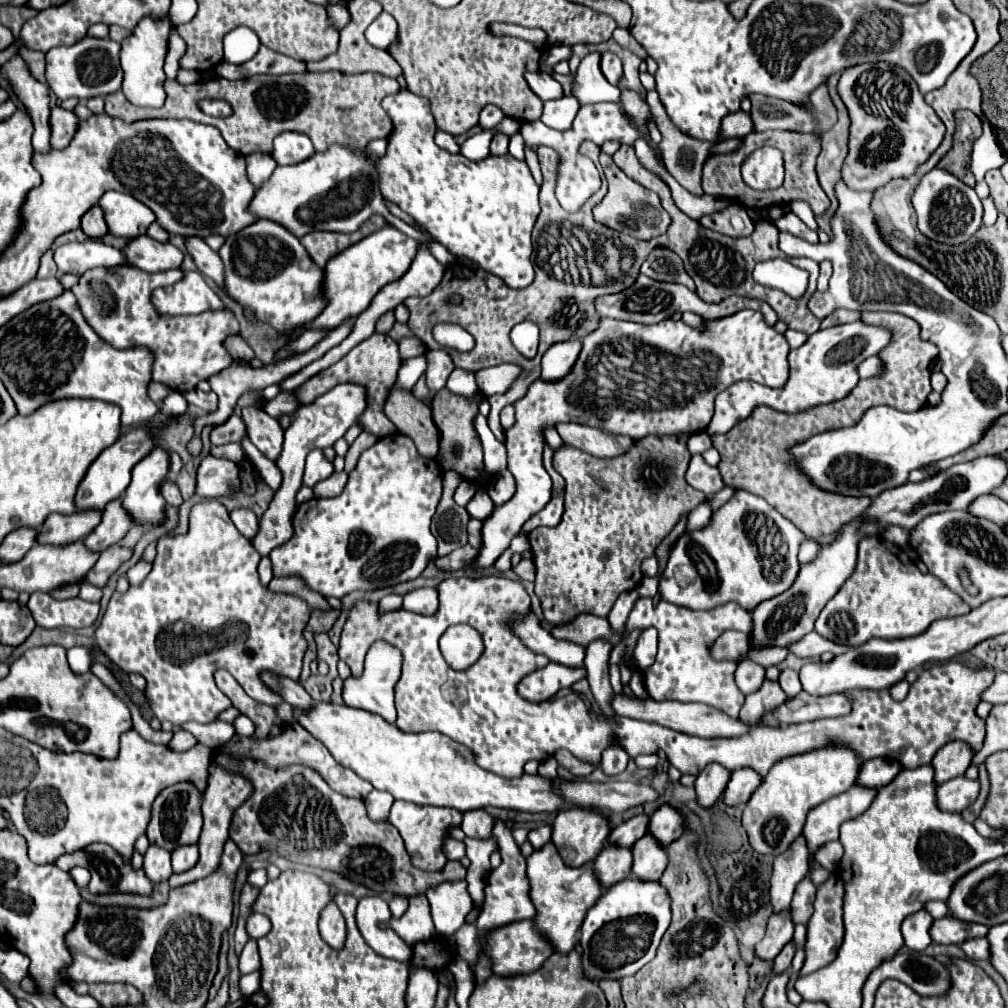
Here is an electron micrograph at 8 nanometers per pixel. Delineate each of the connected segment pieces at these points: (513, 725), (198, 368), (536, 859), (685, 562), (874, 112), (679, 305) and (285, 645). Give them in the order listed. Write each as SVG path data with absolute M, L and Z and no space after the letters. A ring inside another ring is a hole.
M461 576L443 580L437 592L439 610L433 616L413 614L405 608L381 616L375 602L359 600L349 610L349 618L341 632L337 654L351 668L353 676L361 676L363 658L373 642L383 640L401 650L403 672L395 684L395 726L403 732L437 730L461 746L467 746L481 768L503 778L523 774L525 762L547 760L561 748L567 748L581 760L599 764L601 752L609 746L615 728L600 712L593 713L579 694L573 690L559 690L543 702L529 702L517 694L521 678L549 664L547 656L527 650L505 626L511 614L525 614L531 608L523 584L503 576ZM451 624L473 626L485 642L485 652L479 662L461 672L453 670L443 660L437 644L439 636Z
M135 266L119 268L95 268L79 278L79 284L71 288L77 304L91 324L91 328L115 348L147 346L155 354L153 380L163 382L179 392L195 390L199 382L227 370L233 364L231 354L225 348L225 338L239 334L239 322L229 310L203 312L197 316L165 316L157 314L151 306L151 292L159 286L175 284L183 278L183 270L167 270L149 274Z
M549 842L527 858L527 876L531 882L531 900L537 908L537 928L553 942L557 952L571 952L579 942L579 926L583 924L587 910L595 904L599 894L603 894L593 862L587 862L583 868L571 868L563 862L557 846Z
M725 486L721 492L713 494L711 500L713 514L709 524L699 530L687 530L673 542L669 550L669 564L659 582L661 598L691 610L709 610L731 600L739 602L745 610L753 610L759 602L785 592L795 582L793 578L799 572L797 550L807 536L799 528L795 528L793 522L789 522L785 516L781 516L767 502L763 502L763 498L755 494L747 494L743 490L735 492L735 488Z
M887 62L851 66L839 80L839 94L851 116L849 156L843 164L843 180L853 190L877 190L893 178L911 176L915 168L923 164L943 140L945 126L941 118L935 114L935 110L931 110L931 106L927 106L923 94L917 88L917 82L899 66Z
M643 274L637 278L637 282L631 288L619 292L619 294L613 294L613 296L601 296L595 302L595 306L597 306L597 310L599 310L601 316L615 318L615 320L629 320L629 322L637 322L637 324L657 324L661 320L671 318L675 312L679 312L679 314L683 314L683 312L695 312L695 314L703 316L705 320L719 320L719 318L731 316L731 314L735 314L739 310L745 310L745 308L761 312L763 318L765 318L765 322L769 326L775 326L775 322L777 322L777 314L775 314L775 310L767 302L753 300L753 298L741 298L741 296L729 296L729 298L725 298L719 304L707 304L693 290L689 290L683 284L657 282L657 280L651 280L651 278L643 276Z
M203 500L199 504L195 504L191 508L191 520L189 520L189 532L187 534L177 534L177 536L163 536L159 538L159 544L157 544L157 558L153 562L153 570L147 574L147 578L139 584L139 586L129 586L127 592L115 592L109 600L109 606L107 606L107 612L101 620L101 626L97 628L95 632L95 642L101 646L101 650L125 672L125 674L141 674L145 680L147 680L147 686L145 686L145 698L153 710L153 714L163 722L171 722L173 726L181 726L185 722L199 722L199 724L207 724L207 722L213 722L217 720L217 716L227 710L231 706L231 700L219 692L217 684L215 684L215 670L219 668L225 668L227 672L231 672L231 676L241 684L241 688L257 702L263 702L263 704L269 704L269 706L275 706L279 702L283 702L281 696L277 696L275 692L271 692L261 680L259 680L259 674L263 670L271 670L275 674L281 674L281 676L287 676L287 678L293 678L293 680L299 680L299 674L301 674L301 664L303 664L303 656L305 656L305 650L307 650L307 640L303 636L303 630L307 626L307 620L309 620L309 604L299 598L299 596L293 596L293 594L277 594L277 592L271 592L267 586L261 584L259 580L259 574L257 574L257 566L259 566L259 552L251 546L251 540L247 540L237 528L235 524L231 522L229 518L229 512L227 508L219 502L219 500Z

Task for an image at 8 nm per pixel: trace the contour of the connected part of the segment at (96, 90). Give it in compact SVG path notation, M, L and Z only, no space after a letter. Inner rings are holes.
M83 38L73 46L59 46L47 52L47 82L49 88L57 94L57 98L93 98L93 96L107 96L117 90L121 90L123 70L119 64L119 42L113 42L109 38L97 40L97 38Z

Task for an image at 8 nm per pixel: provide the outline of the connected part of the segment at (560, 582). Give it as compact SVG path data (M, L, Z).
M681 433L662 438L648 435L639 442L633 442L627 454L607 460L591 458L583 450L575 450L567 444L555 450L553 468L567 482L565 514L557 526L539 526L529 534L537 570L534 591L541 600L543 614L549 624L561 626L563 622L571 622L575 614L583 612L607 616L617 596L635 589L639 584L641 562L655 554L657 544L673 530L673 526L679 522L679 516L691 512L699 502L707 499L703 492L689 486L683 478L692 457L685 446L688 438L684 437L690 437L690 434Z

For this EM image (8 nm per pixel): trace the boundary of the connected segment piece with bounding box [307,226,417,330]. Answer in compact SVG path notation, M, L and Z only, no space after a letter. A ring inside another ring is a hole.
M385 226L331 258L325 266L325 298L329 300L329 304L307 328L337 328L343 320L357 318L363 310L367 310L371 298L385 284L399 280L409 270L415 252L417 242L413 238L405 236L393 226Z

